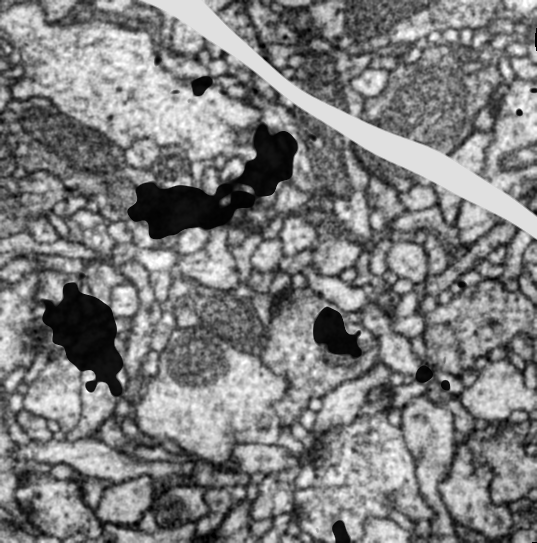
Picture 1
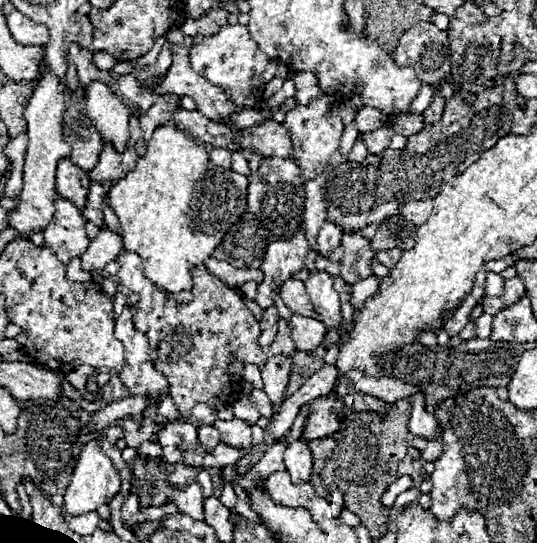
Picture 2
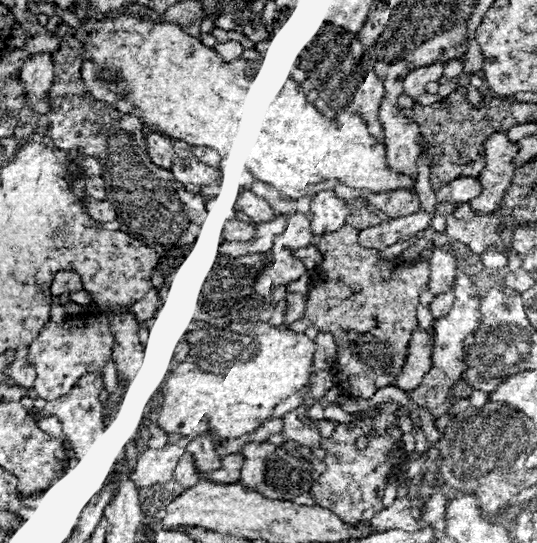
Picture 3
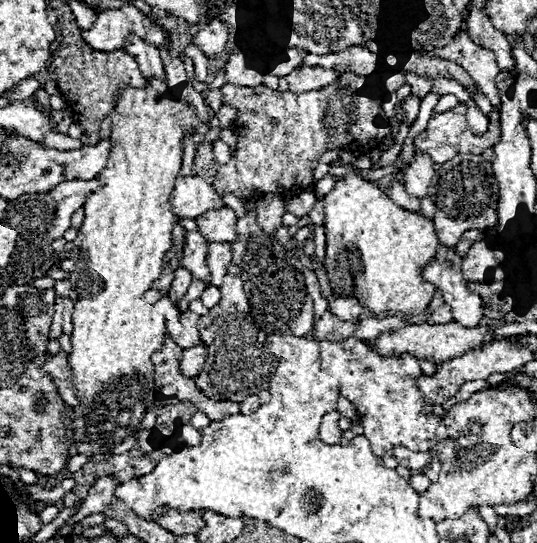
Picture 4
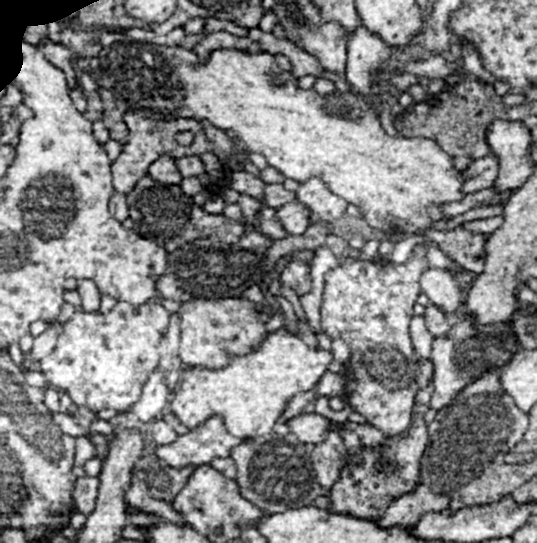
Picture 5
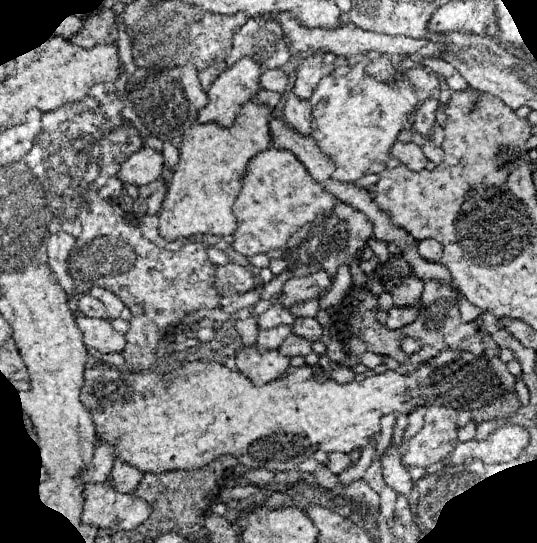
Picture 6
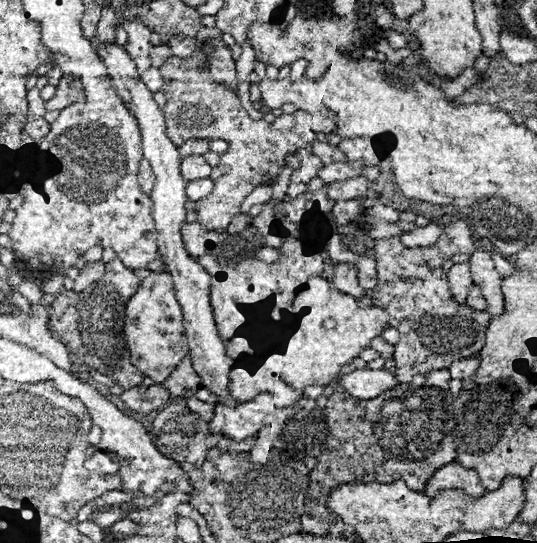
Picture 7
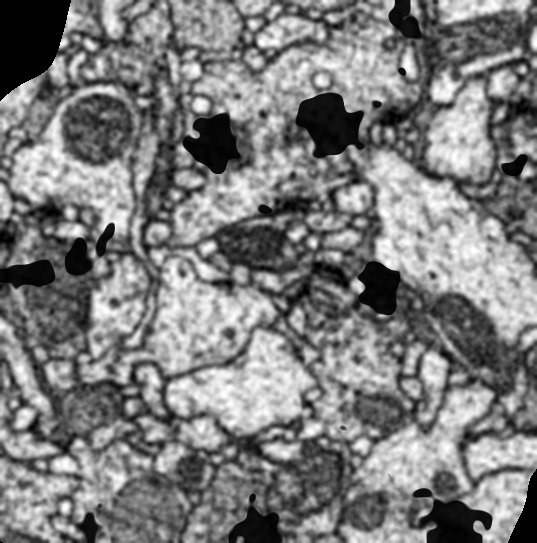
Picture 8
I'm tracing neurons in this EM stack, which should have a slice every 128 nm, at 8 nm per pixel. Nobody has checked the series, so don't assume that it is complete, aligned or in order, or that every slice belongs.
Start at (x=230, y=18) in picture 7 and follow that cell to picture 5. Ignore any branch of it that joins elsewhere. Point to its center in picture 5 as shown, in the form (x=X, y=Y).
(x=224, y=40)

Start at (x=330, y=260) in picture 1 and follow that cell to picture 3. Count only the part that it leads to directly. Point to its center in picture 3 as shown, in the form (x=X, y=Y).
(x=376, y=237)

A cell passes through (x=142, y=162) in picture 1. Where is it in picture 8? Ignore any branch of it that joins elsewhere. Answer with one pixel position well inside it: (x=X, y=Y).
(x=190, y=180)

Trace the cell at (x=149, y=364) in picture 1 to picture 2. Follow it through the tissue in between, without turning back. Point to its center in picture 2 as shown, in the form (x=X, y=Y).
(x=222, y=158)

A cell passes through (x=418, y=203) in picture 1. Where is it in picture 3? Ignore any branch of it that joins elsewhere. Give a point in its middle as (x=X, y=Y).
(x=462, y=191)

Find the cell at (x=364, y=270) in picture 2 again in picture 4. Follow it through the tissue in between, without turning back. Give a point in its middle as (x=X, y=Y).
(x=193, y=258)

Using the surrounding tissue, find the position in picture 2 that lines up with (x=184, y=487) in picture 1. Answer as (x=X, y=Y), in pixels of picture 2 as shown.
(x=101, y=148)

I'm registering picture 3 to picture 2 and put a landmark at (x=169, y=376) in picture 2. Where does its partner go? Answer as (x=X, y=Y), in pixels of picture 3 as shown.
(x=396, y=343)

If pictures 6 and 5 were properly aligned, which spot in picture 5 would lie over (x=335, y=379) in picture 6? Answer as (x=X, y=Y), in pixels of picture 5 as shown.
(x=265, y=145)

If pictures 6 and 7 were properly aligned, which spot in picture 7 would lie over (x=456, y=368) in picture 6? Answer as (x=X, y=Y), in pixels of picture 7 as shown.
(x=194, y=65)

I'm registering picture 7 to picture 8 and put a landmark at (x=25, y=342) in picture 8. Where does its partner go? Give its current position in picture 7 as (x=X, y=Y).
(x=91, y=385)

